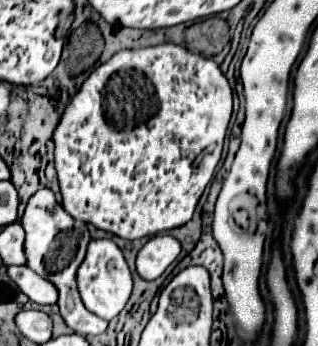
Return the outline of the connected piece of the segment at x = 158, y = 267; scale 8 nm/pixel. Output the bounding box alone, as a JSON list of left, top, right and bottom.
[136,234,180,280]

